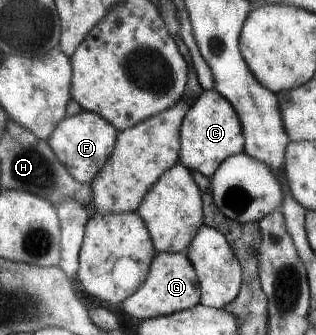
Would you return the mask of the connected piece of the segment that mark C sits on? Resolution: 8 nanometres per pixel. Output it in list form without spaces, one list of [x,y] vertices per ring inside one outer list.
[[[203,90],[181,123],[179,163],[211,178],[227,158],[244,152],[244,142],[241,122],[231,103],[217,91]]]

